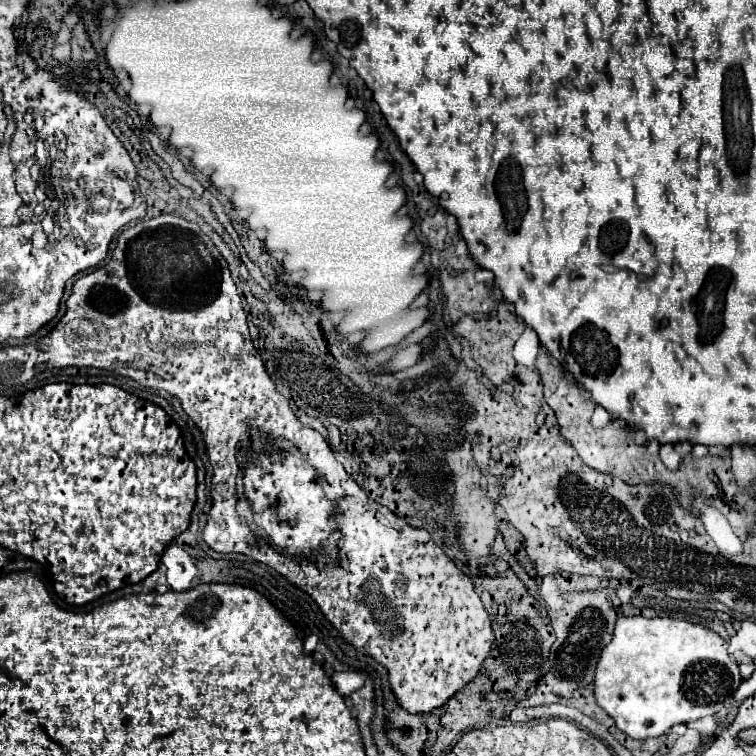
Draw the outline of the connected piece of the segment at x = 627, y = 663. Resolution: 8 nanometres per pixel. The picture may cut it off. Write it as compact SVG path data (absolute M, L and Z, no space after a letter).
M621 616L613 630L613 640L601 650L593 694L597 704L615 720L617 728L635 740L659 738L677 724L687 724L705 716L713 716L729 706L741 676L737 662L727 654L727 642L701 624L675 618Z

